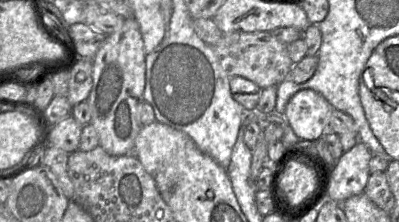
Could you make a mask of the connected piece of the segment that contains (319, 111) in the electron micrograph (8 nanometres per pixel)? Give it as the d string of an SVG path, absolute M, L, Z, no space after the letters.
M303 89L291 97L283 115L300 140L315 140L328 130L332 109L321 94Z

